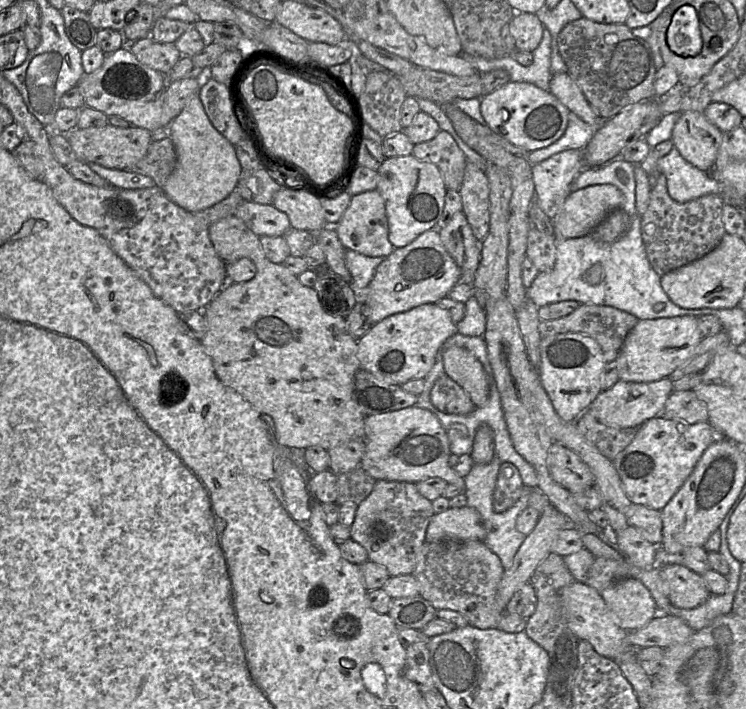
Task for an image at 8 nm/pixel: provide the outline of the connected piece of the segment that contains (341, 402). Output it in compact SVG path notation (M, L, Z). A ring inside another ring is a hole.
M235 215L220 219L209 226L209 237L217 255L225 263L233 263L241 258L248 258L256 266L256 275L249 281L232 283L225 287L215 296L215 298L205 307L204 318L206 321L206 332L200 340L204 351L211 357L214 370L218 379L226 386L239 393L256 410L268 414L272 417L275 425L277 441L289 449L307 449L319 446L330 450L344 442L354 439L365 439L365 415L354 398L354 376L360 369L357 358L358 340L347 330L346 320L343 316L330 313L324 308L317 292L312 287L304 286L298 279L298 275L293 274L284 267L283 264L271 262L263 252L260 244L260 237L252 232L245 223Z

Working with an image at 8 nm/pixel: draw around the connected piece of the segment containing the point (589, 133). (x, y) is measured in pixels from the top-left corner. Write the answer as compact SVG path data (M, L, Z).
M570 113L563 135L549 146L529 152L528 161L534 165L566 150L582 150L591 140L597 127L587 124L577 115Z

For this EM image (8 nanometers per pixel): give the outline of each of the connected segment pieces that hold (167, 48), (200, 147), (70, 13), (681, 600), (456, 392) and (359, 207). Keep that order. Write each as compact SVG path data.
M150 36L127 43L127 46L139 62L163 75L169 75L182 56L174 43L158 43Z
M195 95L168 126L176 150L176 166L163 190L167 197L189 212L199 212L226 198L237 186L242 167L236 149L211 123L199 95Z
M68 5L60 10L69 40L81 51L96 45L97 31L86 12Z
M666 564L660 568L664 592L673 607L693 609L711 595L702 577L685 565Z
M447 374L435 381L430 399L437 409L447 414L467 415L476 408L466 391Z
M377 189L352 196L348 208L334 227L346 250L354 250L365 256L387 257L395 249L388 239L385 203Z

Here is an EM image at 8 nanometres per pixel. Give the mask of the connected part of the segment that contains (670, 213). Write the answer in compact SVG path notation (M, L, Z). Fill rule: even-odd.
M661 173L656 185L650 190L648 208L641 216L641 234L646 256L660 277L702 258L715 249L726 234L721 218L724 204L718 194L707 194L678 203L670 197L666 183L666 177Z

